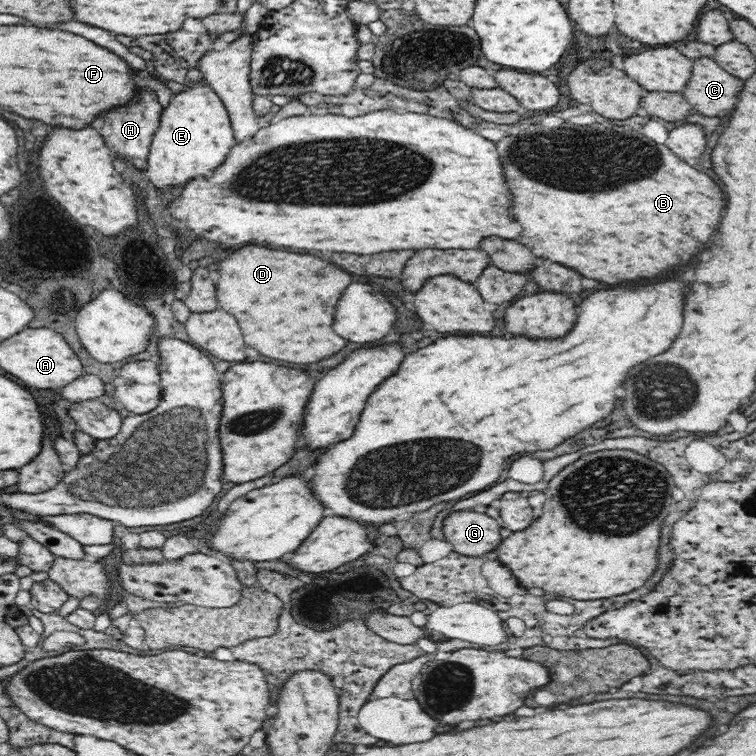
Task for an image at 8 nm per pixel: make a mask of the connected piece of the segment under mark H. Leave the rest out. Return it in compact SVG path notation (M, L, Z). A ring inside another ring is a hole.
M154 91L146 94L144 98L136 98L126 106L118 106L110 112L106 112L106 126L102 136L106 138L106 144L111 154L115 158L128 159L138 169L144 167L145 161L148 160L149 146L152 144L154 133L158 128L161 112L163 111L158 96Z

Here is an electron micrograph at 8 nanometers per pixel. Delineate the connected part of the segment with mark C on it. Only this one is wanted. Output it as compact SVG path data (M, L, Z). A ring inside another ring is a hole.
M713 58L693 60L691 77L682 93L694 111L710 117L734 109L744 81L726 72Z

